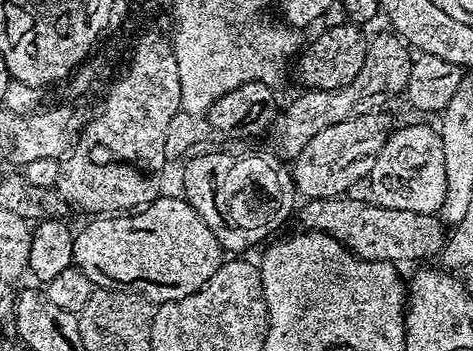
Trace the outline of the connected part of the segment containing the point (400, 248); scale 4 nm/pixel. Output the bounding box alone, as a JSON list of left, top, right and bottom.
[297,196,448,262]

